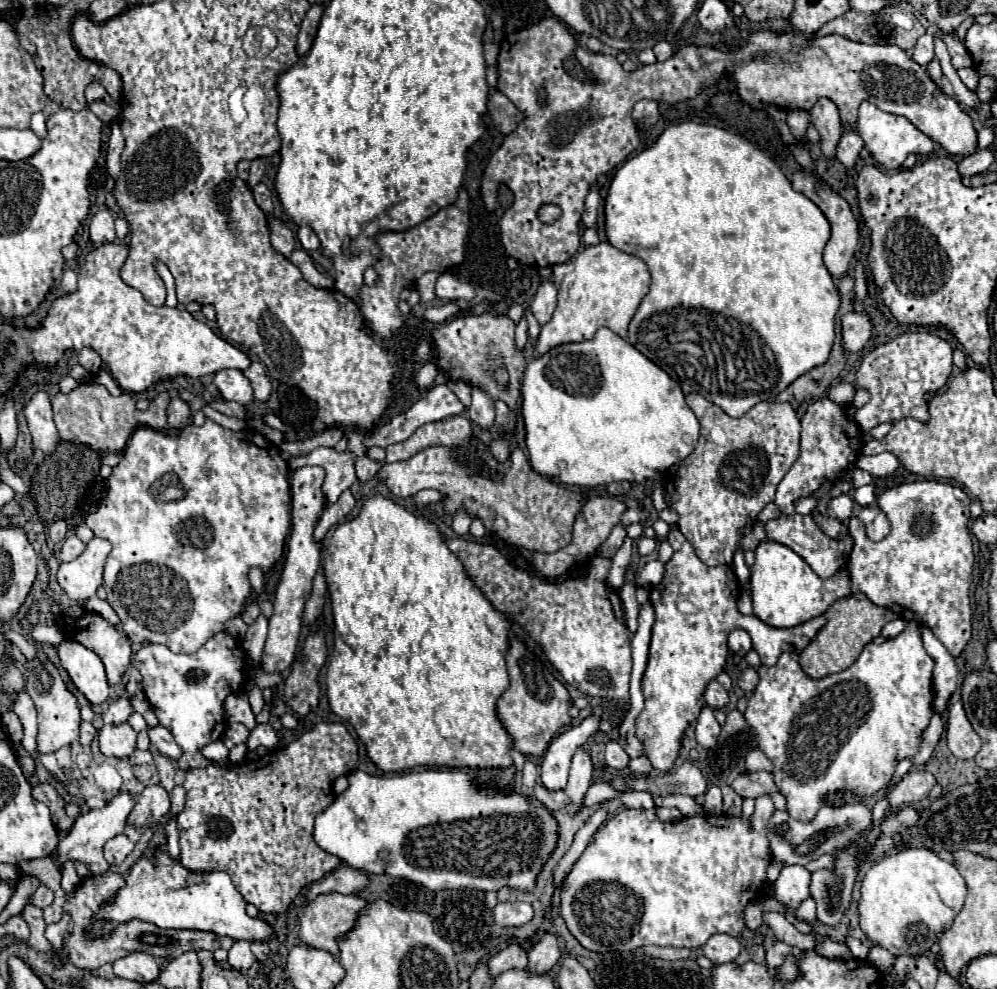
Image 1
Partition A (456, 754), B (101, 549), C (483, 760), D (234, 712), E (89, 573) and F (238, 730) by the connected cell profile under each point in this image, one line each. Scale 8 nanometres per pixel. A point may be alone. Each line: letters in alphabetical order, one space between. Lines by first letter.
A C
B E
D
F

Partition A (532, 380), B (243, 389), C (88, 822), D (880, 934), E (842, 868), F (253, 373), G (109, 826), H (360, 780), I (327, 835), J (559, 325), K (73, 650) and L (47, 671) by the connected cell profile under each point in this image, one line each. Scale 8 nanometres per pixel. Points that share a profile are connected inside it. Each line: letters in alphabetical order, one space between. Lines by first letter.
A
B
C G
D
E
F
H I
J
K
L

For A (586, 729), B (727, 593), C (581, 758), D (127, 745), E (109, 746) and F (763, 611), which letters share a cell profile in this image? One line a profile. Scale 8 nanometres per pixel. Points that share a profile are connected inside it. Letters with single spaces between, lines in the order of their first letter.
A
B
C
D E
F

